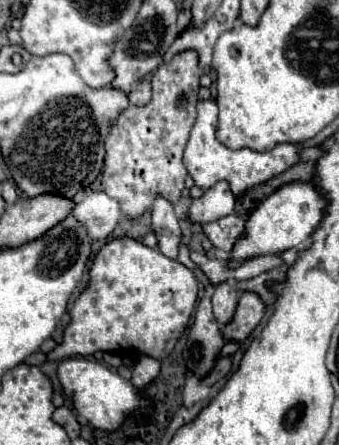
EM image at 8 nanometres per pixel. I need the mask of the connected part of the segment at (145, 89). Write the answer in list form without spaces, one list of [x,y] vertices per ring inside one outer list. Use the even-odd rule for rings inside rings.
[[[142,80],[142,82],[134,84],[134,88],[130,90],[128,96],[130,96],[130,104],[134,104],[134,106],[148,104],[150,98],[152,98],[152,86],[150,86],[150,82]]]

